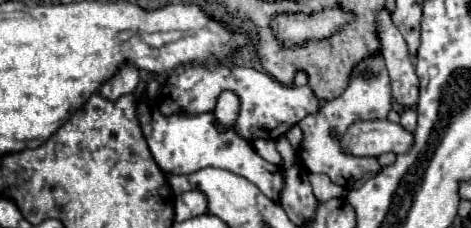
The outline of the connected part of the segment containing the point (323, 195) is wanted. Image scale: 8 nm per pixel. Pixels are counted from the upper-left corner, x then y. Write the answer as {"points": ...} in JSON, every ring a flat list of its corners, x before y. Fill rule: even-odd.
{"points":[[306,171,306,175,308,175,310,183,312,183,312,189,314,189,318,201,328,201,332,197,344,197,346,195,346,189,340,187,340,185,336,185,336,183,332,183,330,177,324,175,324,173]]}

